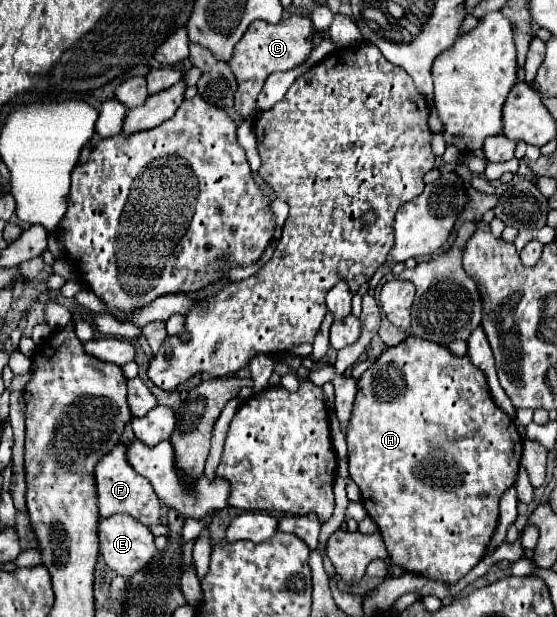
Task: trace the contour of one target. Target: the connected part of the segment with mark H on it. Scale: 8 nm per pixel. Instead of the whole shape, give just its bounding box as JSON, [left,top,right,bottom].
[347,337,523,583]

